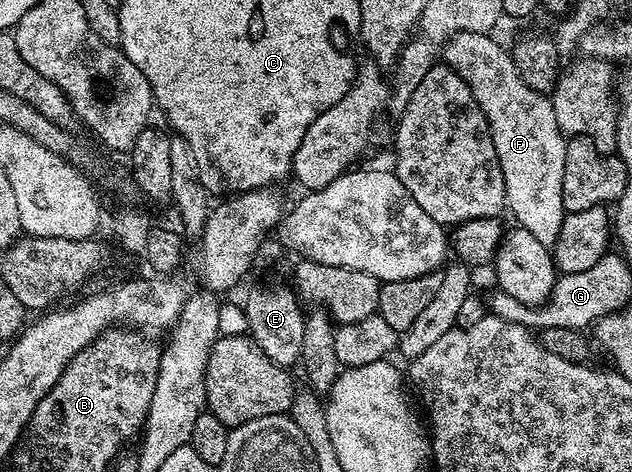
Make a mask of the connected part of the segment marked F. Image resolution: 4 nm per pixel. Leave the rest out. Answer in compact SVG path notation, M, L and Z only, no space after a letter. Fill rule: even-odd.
M459 32L454 36L447 37L447 43L442 47L441 60L447 67L453 69L457 75L466 82L469 90L473 94L473 98L477 102L477 106L481 106L481 110L487 119L487 125L491 131L493 138L493 146L497 150L497 162L501 166L501 174L505 178L505 198L507 199L505 208L509 213L515 215L514 223L520 228L529 230L529 234L534 234L542 244L551 246L554 245L557 234L561 230L561 222L565 215L563 211L563 195L561 194L561 186L565 178L565 150L567 149L568 137L557 126L557 114L553 114L553 106L551 105L550 95L538 92L537 90L529 90L529 86L525 86L525 81L521 78L521 74L517 74L517 66L513 62L510 51L505 47L502 48L497 41L494 40L494 35L488 33L471 33Z

